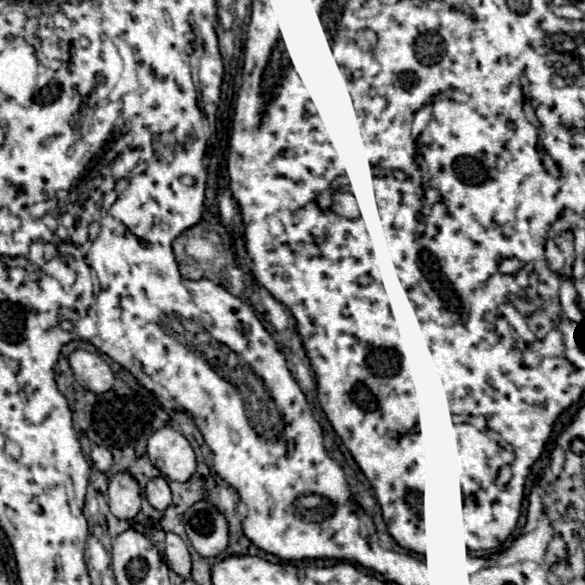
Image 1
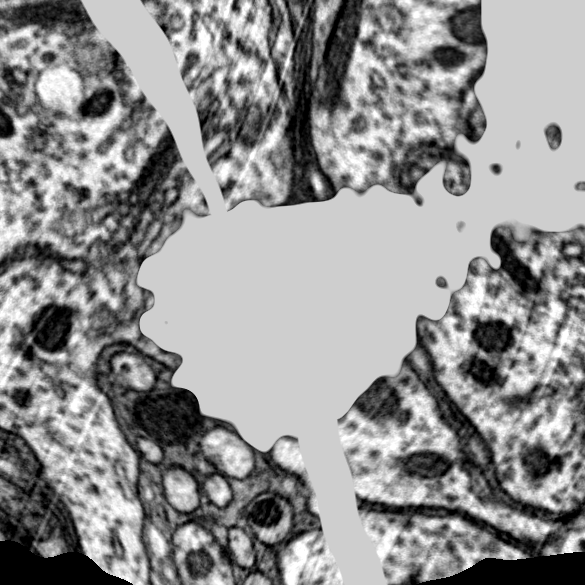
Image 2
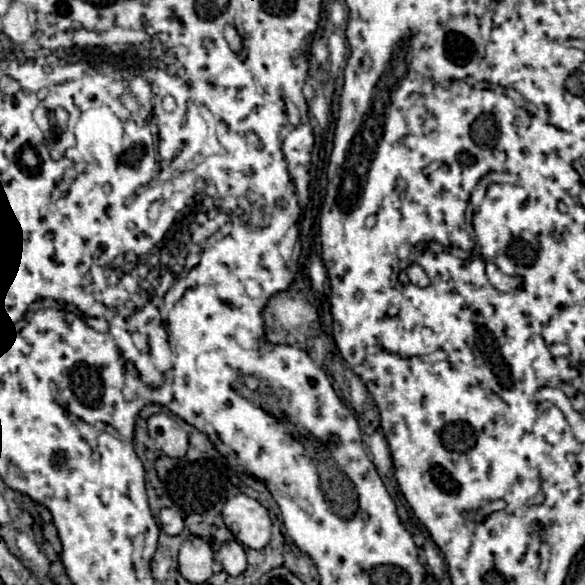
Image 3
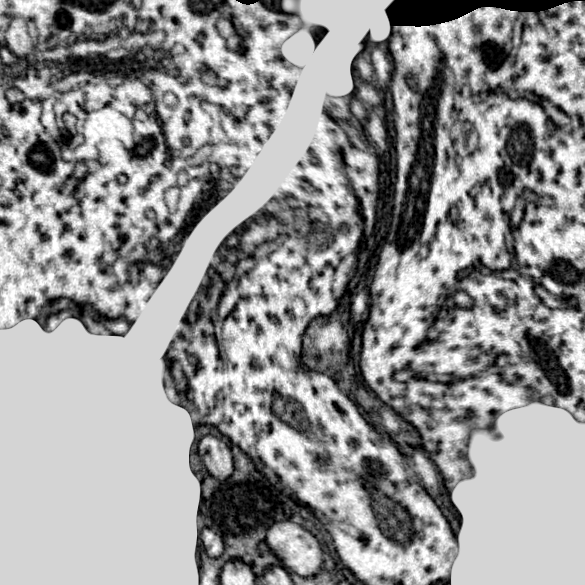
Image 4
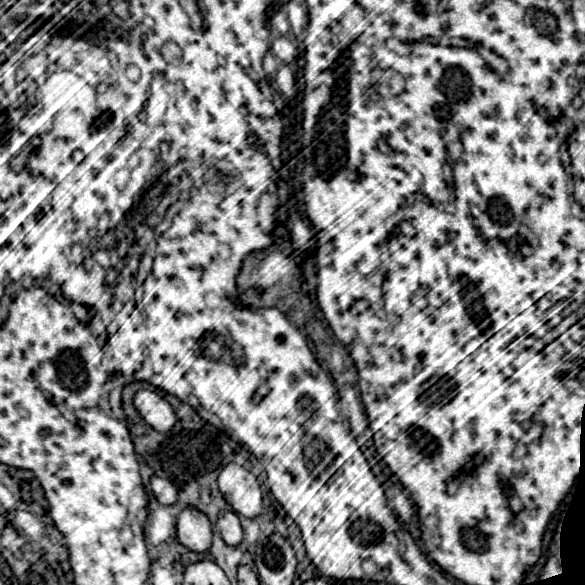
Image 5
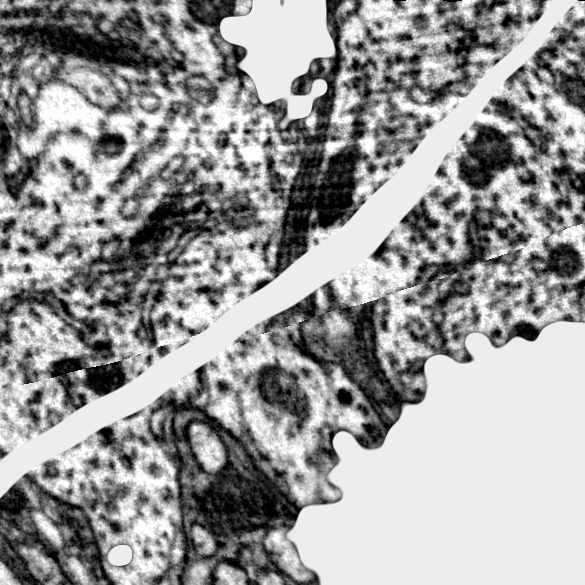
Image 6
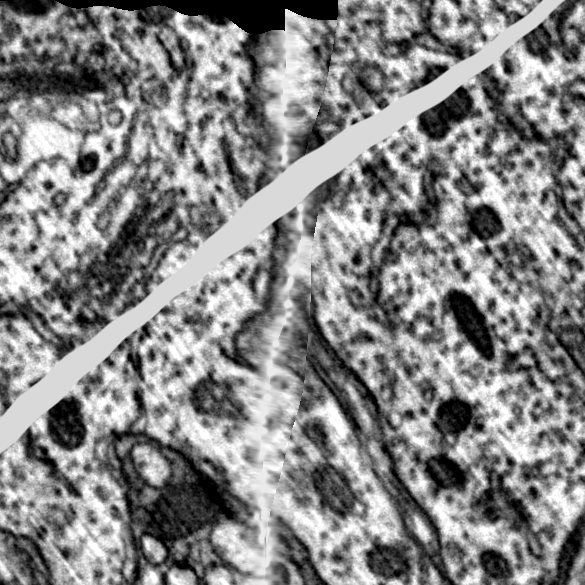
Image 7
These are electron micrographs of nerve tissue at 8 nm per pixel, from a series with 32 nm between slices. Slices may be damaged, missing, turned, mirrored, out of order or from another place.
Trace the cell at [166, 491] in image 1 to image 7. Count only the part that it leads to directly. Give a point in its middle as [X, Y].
[219, 578]

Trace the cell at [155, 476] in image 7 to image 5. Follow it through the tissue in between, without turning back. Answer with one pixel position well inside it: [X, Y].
[157, 412]

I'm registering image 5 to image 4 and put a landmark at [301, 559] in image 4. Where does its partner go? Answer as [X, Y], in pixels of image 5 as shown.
[245, 501]

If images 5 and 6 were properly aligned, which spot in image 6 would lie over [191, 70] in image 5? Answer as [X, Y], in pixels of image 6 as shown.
[222, 107]

